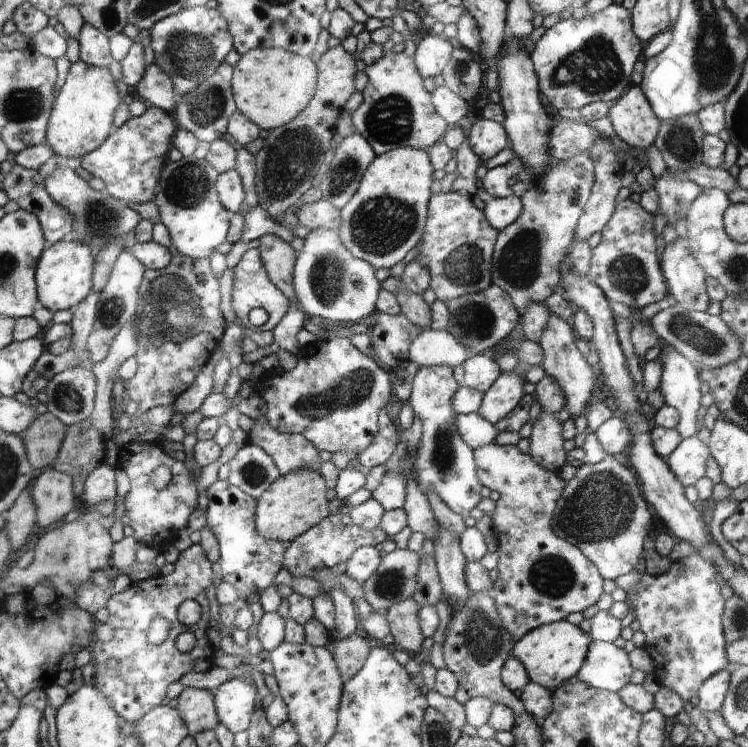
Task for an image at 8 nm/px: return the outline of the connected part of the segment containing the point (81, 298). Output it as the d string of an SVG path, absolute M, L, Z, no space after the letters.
M72 237L46 249L38 265L40 303L54 312L74 310L80 306L95 291L96 261L90 245L79 243Z

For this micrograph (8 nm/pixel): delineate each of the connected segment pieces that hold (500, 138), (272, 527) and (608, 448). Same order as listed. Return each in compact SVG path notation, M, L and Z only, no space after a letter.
M476 115L472 127L466 132L466 140L470 144L470 150L482 162L496 156L498 152L508 144L508 137L503 123L490 119L482 119Z
M301 468L293 473L280 475L264 492L257 498L256 525L257 531L264 540L275 540L289 544L304 534L314 525L320 524L330 514L328 504L328 486L326 480L316 470Z
M615 412L598 430L595 432L600 446L609 455L627 454L632 444L632 432L630 424L626 422L623 415Z

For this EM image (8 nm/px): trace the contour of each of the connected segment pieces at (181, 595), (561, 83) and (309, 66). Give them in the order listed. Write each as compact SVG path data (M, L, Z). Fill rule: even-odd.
M194 543L189 549L182 551L180 560L175 564L177 570L172 575L164 575L161 572L153 570L153 576L140 582L132 582L131 586L123 592L114 594L110 599L107 608L109 609L109 618L105 624L109 624L115 630L114 636L110 641L102 642L95 638L91 647L93 661L97 666L95 685L100 688L110 700L114 708L118 711L121 718L126 718L129 722L138 722L142 720L149 712L164 704L168 690L174 682L180 682L189 672L206 672L215 666L215 653L219 650L210 642L210 598L206 597L206 588L213 585L213 582L220 577L214 574L214 562L206 558L205 551L198 543ZM194 599L201 606L200 620L194 626L182 624L179 617L180 605L187 600ZM156 618L166 618L171 626L171 634L162 642L162 644L152 644L148 641L148 632L152 620ZM184 632L192 632L196 638L196 645L190 652L181 652L176 646L178 636ZM114 660L119 663L118 668L114 666Z
M612 3L601 12L588 13L584 20L566 18L547 28L535 42L531 58L539 89L553 111L578 108L596 101L617 101L632 86L630 74L642 54L642 44L633 31L632 14Z
M258 47L244 53L233 67L231 85L237 110L271 131L293 121L308 106L316 94L316 64L282 48Z

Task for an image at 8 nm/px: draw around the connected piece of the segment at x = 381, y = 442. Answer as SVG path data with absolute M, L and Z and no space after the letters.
M380 410L378 432L372 444L358 456L360 465L369 471L374 466L386 464L388 458L394 454L399 441L398 429L392 423L390 416L384 410Z

